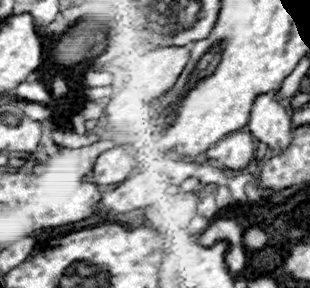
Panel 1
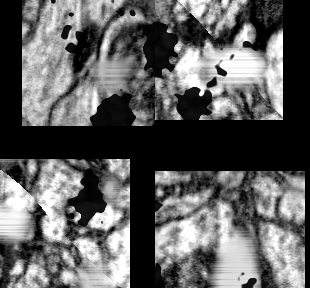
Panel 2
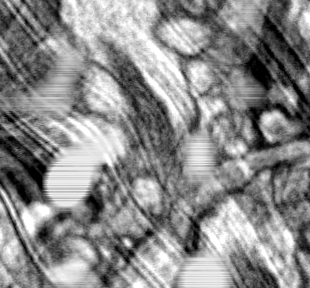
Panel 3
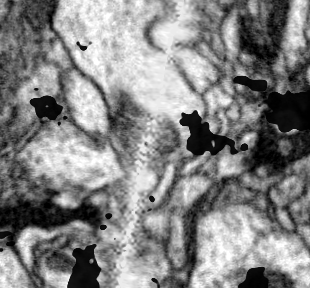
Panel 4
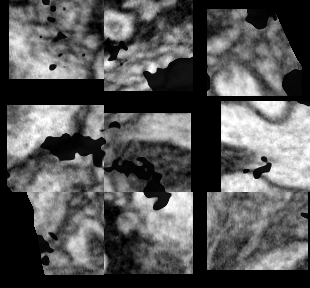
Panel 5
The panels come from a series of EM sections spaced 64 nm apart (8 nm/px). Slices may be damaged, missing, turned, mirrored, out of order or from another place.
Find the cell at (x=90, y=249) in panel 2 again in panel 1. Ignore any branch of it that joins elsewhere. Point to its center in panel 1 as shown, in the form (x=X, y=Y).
(x=235, y=152)

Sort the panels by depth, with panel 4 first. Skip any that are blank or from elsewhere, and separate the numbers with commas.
4, 5, 3, 1, 2

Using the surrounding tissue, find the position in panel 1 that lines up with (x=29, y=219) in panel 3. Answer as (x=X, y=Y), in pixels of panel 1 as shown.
(x=26, y=87)

